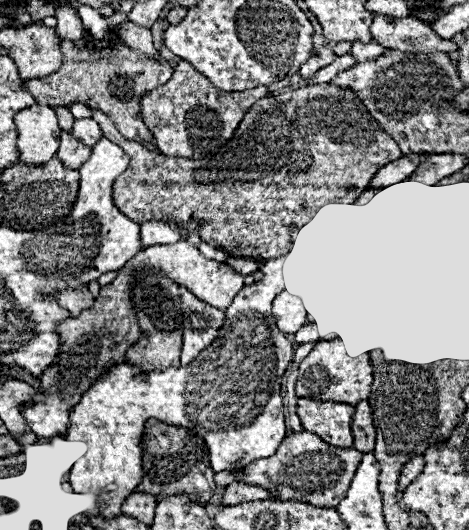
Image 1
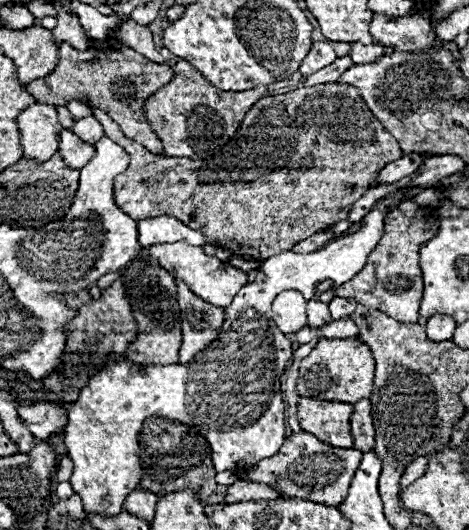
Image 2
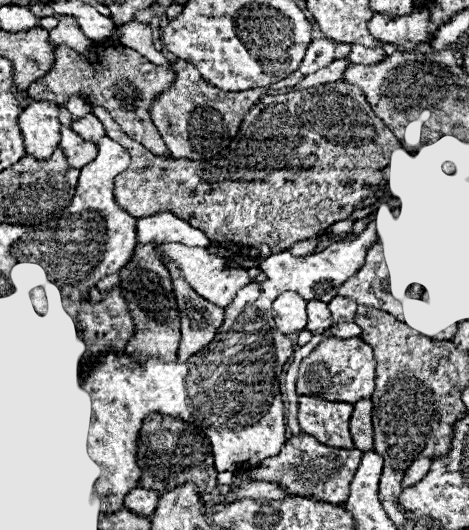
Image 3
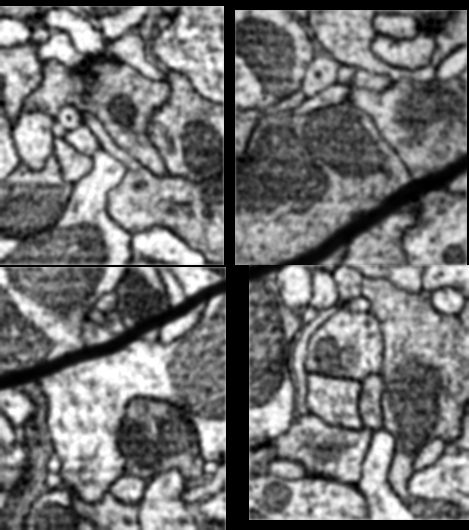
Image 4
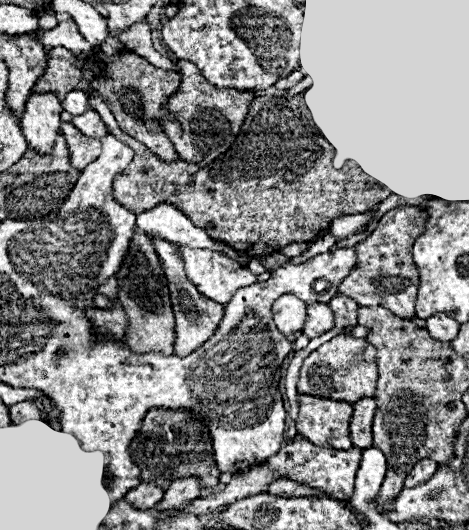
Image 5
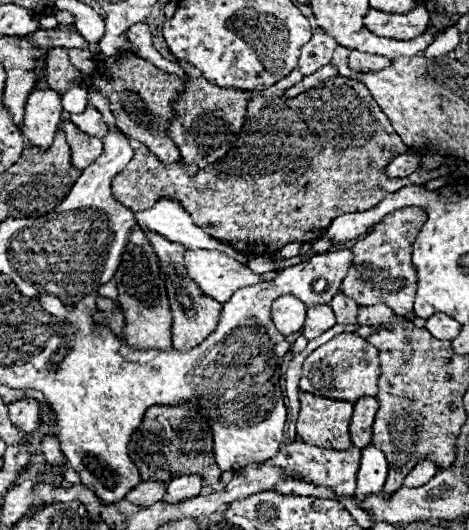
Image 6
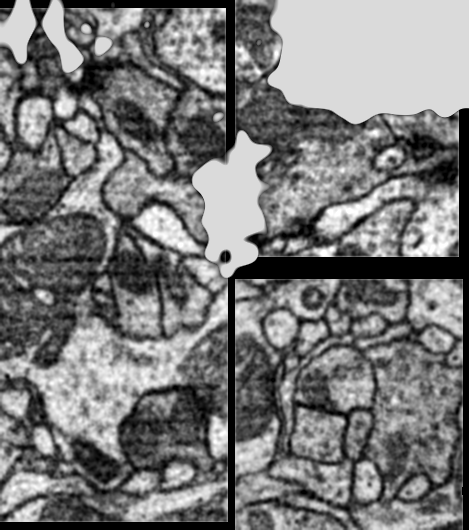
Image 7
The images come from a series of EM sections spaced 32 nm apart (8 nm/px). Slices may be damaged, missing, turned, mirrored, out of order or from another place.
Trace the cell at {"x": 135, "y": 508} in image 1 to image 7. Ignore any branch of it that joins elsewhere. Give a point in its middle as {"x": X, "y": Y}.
{"x": 142, "y": 482}

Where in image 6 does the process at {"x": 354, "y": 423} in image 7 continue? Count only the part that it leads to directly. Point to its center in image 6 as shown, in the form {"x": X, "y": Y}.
{"x": 365, "y": 410}

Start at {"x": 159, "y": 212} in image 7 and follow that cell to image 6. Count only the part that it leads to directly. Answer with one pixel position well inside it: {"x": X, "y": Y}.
{"x": 171, "y": 221}

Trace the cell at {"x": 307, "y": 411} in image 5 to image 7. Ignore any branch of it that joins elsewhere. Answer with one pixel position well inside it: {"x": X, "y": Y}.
{"x": 319, "y": 434}

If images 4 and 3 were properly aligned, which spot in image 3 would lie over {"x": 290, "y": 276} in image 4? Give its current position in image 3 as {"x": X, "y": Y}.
{"x": 286, "y": 306}

